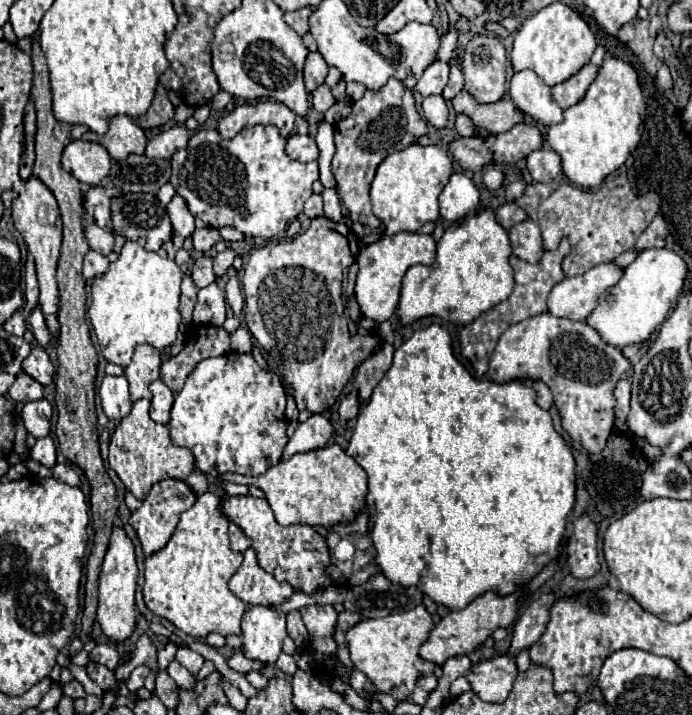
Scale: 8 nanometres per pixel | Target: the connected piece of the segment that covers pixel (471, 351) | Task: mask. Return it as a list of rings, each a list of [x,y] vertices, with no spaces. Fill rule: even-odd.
[[[564,238],[564,240],[560,240],[560,244],[558,244],[556,250],[544,252],[538,264],[528,264],[528,262],[518,260],[518,258],[510,260],[510,264],[514,268],[514,280],[516,280],[516,286],[514,286],[510,298],[506,298],[504,302],[500,302],[498,306],[494,306],[490,312],[486,312],[480,318],[476,318],[472,324],[464,326],[462,332],[460,332],[460,354],[470,360],[472,368],[474,368],[474,374],[478,378],[482,378],[488,372],[488,362],[490,362],[490,356],[494,352],[494,346],[496,346],[500,334],[506,328],[510,328],[512,324],[516,324],[520,320],[526,320],[528,316],[536,316],[536,314],[542,314],[542,312],[548,310],[546,308],[546,296],[550,294],[550,290],[554,288],[554,284],[558,284],[558,282],[564,280],[560,264],[562,264],[562,260],[564,260],[564,256],[568,252],[570,252],[570,244]]]

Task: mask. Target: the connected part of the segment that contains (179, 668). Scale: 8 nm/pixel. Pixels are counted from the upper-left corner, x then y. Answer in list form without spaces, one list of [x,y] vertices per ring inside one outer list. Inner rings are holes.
[[[172,660],[166,670],[168,670],[168,674],[174,678],[174,682],[176,682],[180,688],[194,688],[196,678],[194,678],[178,660]]]

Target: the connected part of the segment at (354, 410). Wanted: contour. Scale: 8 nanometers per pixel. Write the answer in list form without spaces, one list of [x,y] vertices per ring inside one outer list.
[[[344,394],[344,398],[340,400],[340,418],[344,420],[350,420],[350,418],[356,418],[358,416],[358,410],[360,410],[360,400],[358,396],[354,394]]]

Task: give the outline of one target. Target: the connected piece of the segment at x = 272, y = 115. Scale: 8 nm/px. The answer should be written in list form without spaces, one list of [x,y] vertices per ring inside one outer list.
[[[266,100],[266,102],[256,102],[256,104],[242,104],[242,106],[236,106],[230,114],[226,114],[220,120],[218,132],[226,140],[230,140],[246,126],[272,124],[280,130],[280,136],[286,138],[286,136],[290,136],[290,132],[294,128],[294,118],[296,118],[296,114],[280,102]]]

